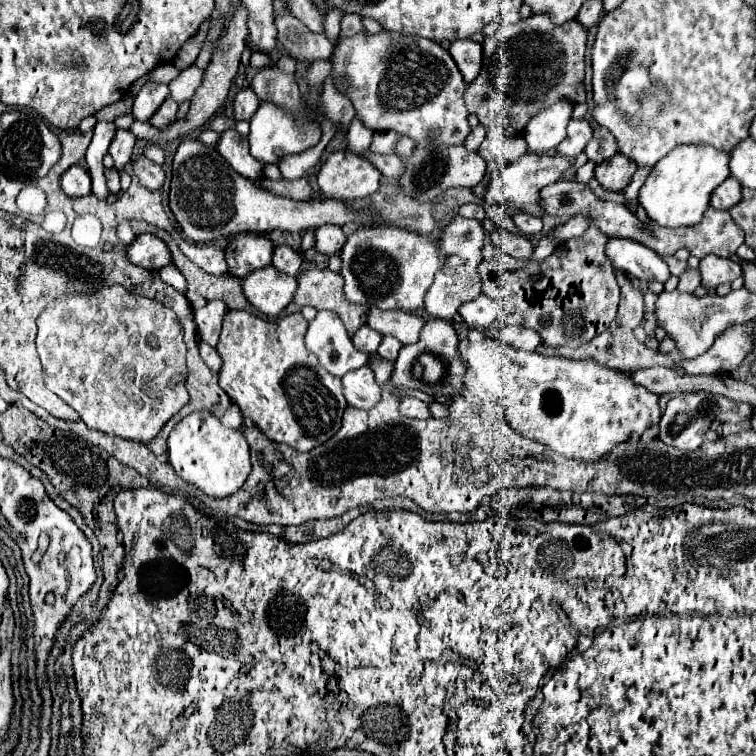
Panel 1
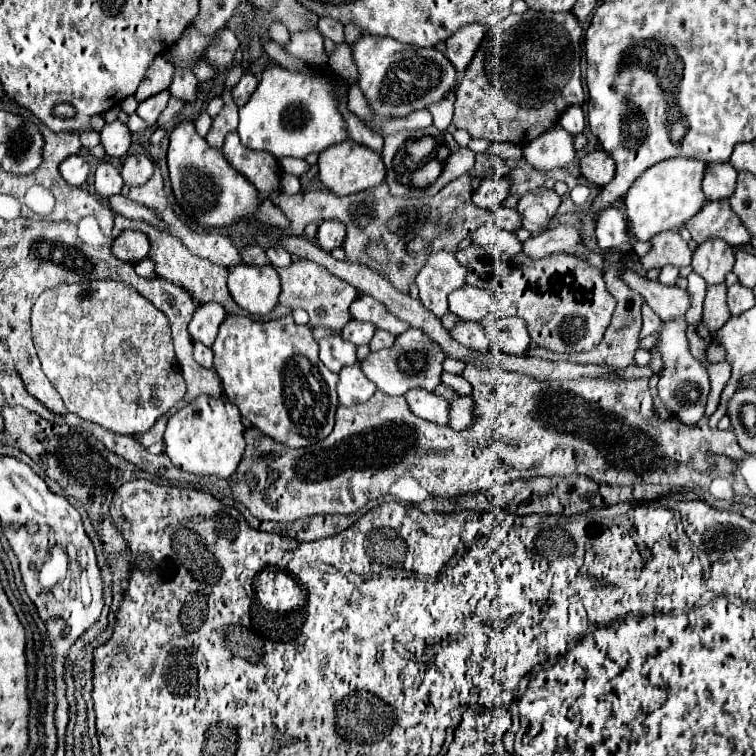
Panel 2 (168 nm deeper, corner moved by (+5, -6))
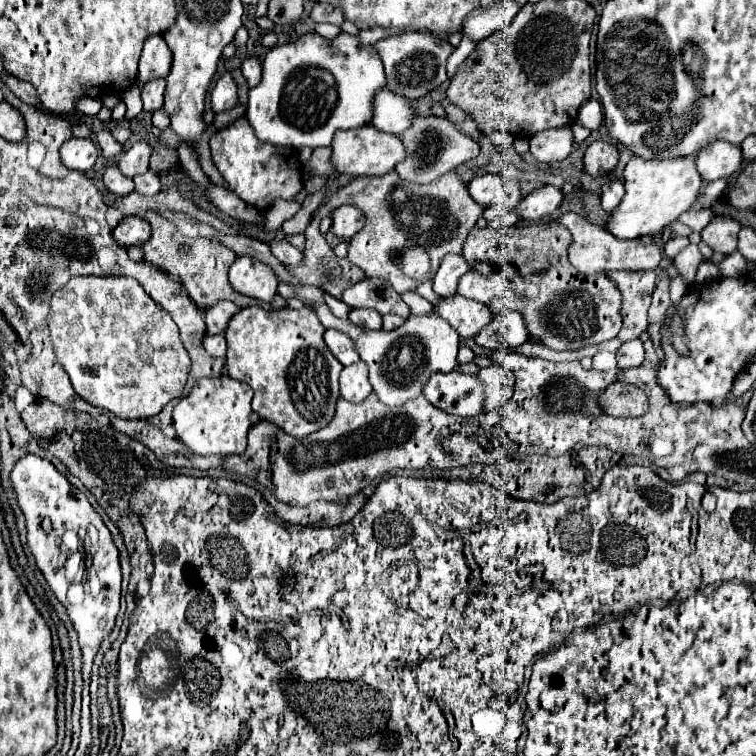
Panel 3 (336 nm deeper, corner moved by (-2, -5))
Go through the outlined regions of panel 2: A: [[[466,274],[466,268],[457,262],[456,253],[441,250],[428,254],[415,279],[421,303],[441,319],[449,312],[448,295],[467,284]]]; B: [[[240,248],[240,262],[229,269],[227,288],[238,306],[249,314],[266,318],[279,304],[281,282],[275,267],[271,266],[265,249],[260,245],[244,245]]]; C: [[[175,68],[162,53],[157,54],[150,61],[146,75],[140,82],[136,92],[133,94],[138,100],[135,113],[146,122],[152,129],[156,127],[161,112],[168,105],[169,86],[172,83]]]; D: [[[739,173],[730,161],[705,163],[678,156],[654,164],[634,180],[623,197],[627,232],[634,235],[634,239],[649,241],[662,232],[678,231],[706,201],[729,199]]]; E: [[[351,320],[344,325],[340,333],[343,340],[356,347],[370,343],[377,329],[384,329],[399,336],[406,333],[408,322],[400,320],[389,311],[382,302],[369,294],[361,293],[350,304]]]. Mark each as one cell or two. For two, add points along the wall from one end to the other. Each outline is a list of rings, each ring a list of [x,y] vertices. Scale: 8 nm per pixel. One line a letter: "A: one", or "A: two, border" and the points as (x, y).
A: one
B: two, border (240, 262), (251, 265), (269, 263)
C: two, border (168, 89), (162, 89), (139, 102)
D: two, border (706, 163), (701, 180), (701, 190), (707, 200)
E: two, border (351, 318), (354, 317), (358, 320), (370, 322), (376, 329)

